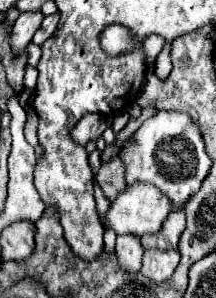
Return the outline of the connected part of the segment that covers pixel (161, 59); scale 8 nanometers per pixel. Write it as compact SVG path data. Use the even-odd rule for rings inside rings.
M166 46L166 48L158 54L158 58L156 58L156 76L158 76L160 80L166 80L168 74L170 74L170 70L172 70L172 64L170 64L170 46Z

